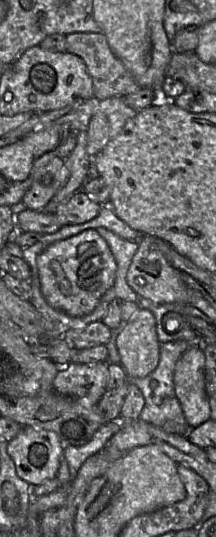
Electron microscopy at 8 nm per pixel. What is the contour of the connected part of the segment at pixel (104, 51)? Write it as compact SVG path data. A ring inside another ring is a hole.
M79 32L66 35L68 53L79 56L85 62L93 81L93 95L99 100L125 97L141 89L122 61L112 52L104 33Z

